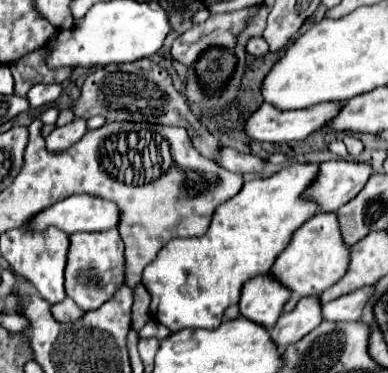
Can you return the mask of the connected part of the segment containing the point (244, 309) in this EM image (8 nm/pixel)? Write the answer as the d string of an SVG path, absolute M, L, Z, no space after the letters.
M272 273L252 277L242 287L240 315L252 321L260 321L260 325L270 329L276 325L282 307L290 299L290 295L292 291L278 279L274 279Z

